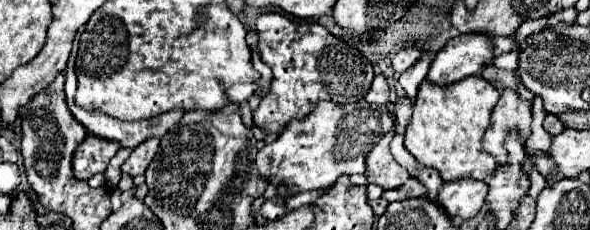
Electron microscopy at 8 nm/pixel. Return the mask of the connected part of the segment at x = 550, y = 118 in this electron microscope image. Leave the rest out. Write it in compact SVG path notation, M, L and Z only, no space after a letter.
M548 114L546 116L546 120L544 120L544 130L550 134L550 136L554 136L554 134L560 134L562 132L562 128L564 128L564 124L554 116L554 114Z

